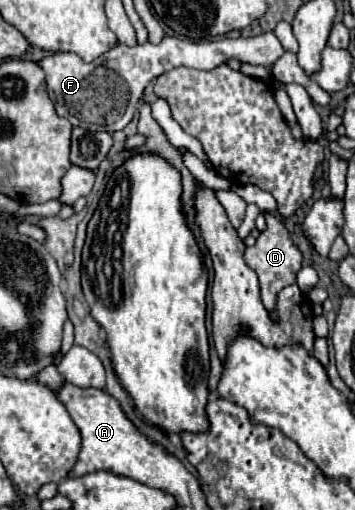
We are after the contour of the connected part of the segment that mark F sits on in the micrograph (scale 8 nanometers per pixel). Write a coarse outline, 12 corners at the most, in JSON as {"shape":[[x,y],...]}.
{"shape":[[274,32],[216,42],[166,36],[116,44],[90,64],[56,52],[38,66],[56,112],[112,134],[148,82],[228,58],[270,68]]}

